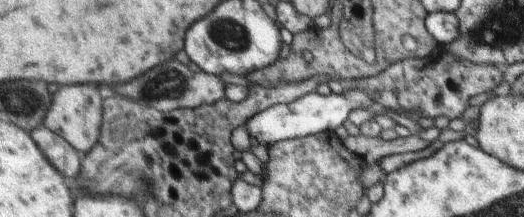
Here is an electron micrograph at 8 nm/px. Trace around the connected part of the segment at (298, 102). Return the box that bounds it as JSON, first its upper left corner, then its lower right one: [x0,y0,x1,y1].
[244,89,374,146]

